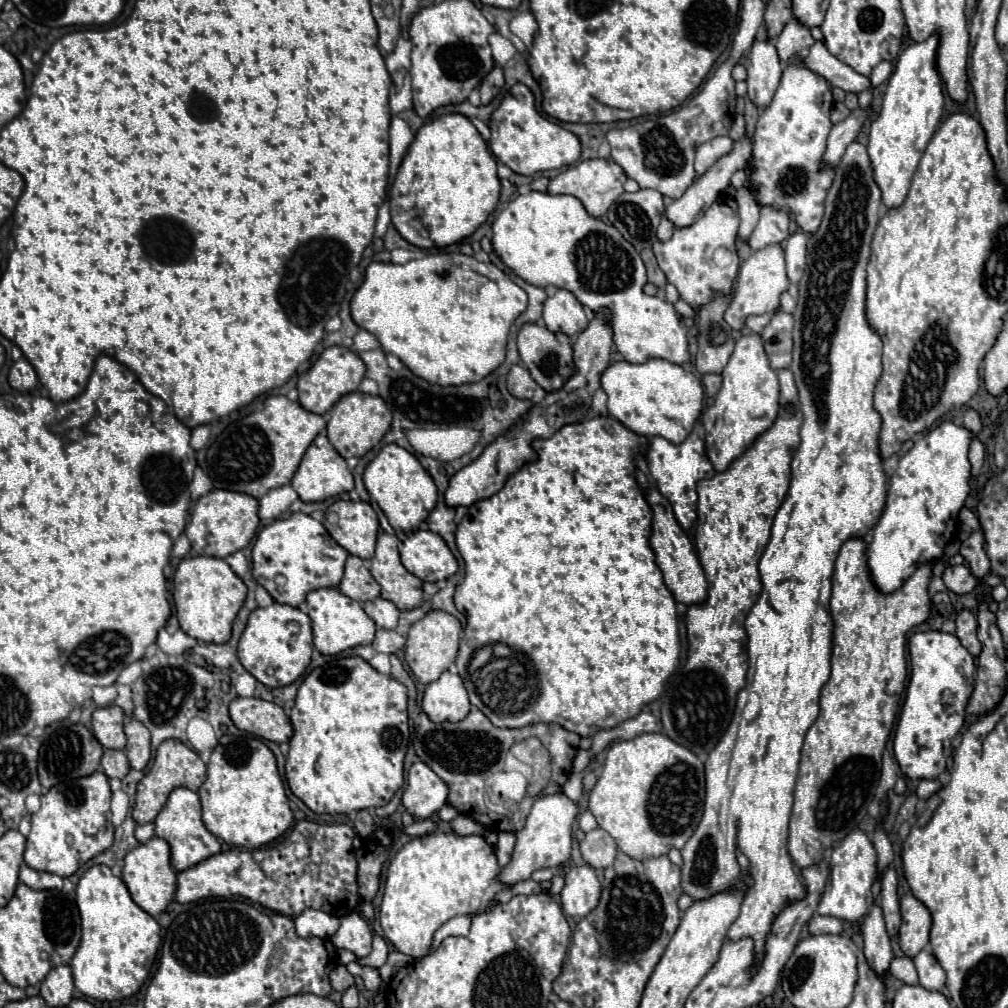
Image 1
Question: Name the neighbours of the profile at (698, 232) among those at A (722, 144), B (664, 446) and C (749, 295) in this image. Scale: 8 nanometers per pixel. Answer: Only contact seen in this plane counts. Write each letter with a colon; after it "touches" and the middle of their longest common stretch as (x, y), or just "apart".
A: apart
B: apart
C: touches (736, 277)

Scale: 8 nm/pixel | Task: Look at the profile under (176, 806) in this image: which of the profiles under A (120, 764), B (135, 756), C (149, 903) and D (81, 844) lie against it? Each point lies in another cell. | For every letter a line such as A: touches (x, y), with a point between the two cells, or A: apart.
A: apart
B: apart
C: touches (170, 851)
D: apart

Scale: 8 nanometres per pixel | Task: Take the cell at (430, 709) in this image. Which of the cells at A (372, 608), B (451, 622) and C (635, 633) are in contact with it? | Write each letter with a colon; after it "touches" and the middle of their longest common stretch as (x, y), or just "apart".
A: apart
B: touches (436, 679)
C: touches (466, 689)

